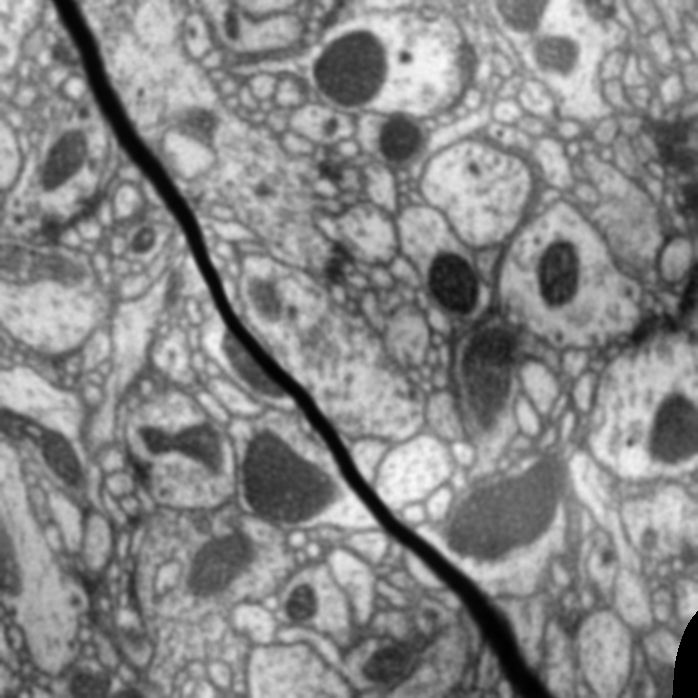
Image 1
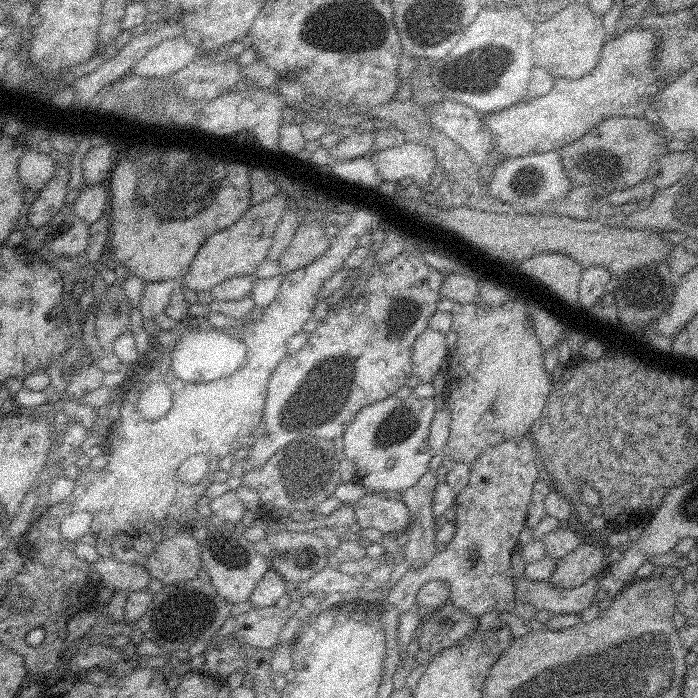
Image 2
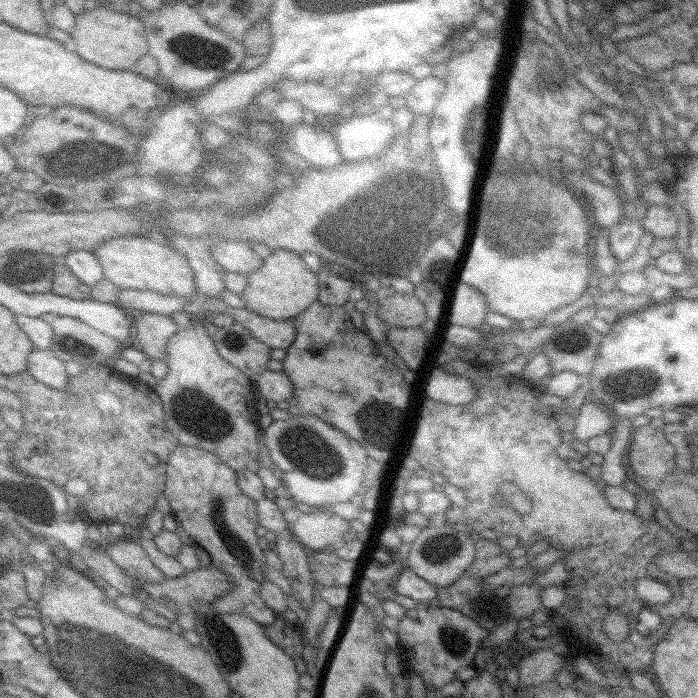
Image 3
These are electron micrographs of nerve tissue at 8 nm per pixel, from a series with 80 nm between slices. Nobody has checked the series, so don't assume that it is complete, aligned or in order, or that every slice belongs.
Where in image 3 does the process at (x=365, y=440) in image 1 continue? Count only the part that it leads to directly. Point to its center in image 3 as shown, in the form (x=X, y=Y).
(x=278, y=334)

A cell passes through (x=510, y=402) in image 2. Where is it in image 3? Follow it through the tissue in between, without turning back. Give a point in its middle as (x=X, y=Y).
(x=208, y=406)

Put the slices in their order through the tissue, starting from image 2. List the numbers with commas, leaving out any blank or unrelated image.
2, 3, 1

